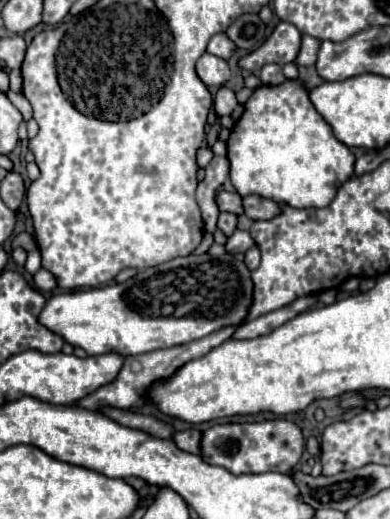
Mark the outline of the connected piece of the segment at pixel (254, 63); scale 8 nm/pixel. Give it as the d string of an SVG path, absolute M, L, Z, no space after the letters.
M280 21L274 27L272 35L256 51L248 53L238 61L238 67L248 71L258 71L266 63L278 63L284 65L282 70L286 78L295 78L298 76L298 69L292 61L300 51L300 41L302 41L302 33L292 23Z

